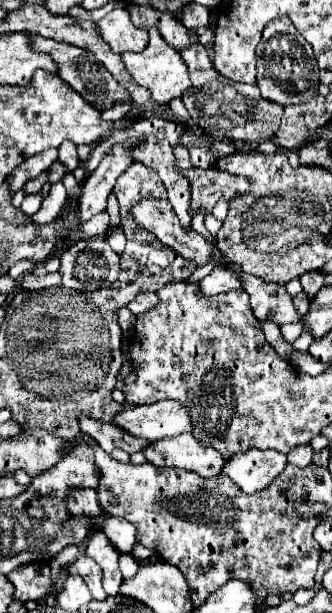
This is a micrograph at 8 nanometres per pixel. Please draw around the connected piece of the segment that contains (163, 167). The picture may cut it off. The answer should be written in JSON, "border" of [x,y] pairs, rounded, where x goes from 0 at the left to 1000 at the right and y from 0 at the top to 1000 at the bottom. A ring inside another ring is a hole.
{"border":[[[452,191],[422,194],[410,197],[410,202],[398,202],[386,212],[349,212],[331,225],[307,228],[301,235],[289,235],[283,248],[271,251],[265,261],[235,261],[235,271],[247,277],[259,277],[265,284],[277,284],[289,277],[289,271],[301,268],[301,261],[325,251],[325,245],[337,241],[337,235],[367,235],[380,225],[392,222],[416,222],[416,225],[434,225],[434,235],[422,235],[416,241],[398,241],[398,254],[410,264],[428,264],[434,271],[458,274],[464,281],[476,281],[476,287],[488,290],[500,310],[506,310],[506,326],[512,333],[524,336],[524,346],[536,349],[542,356],[542,365],[554,372],[572,372],[572,362],[578,362],[578,352],[572,352],[572,297],[560,287],[542,284],[542,274],[530,268],[530,258],[524,258],[524,241],[542,238],[542,225],[548,225],[548,215],[554,215],[554,202],[536,202],[536,199],[512,199],[512,196],[494,196],[482,191]]]}

